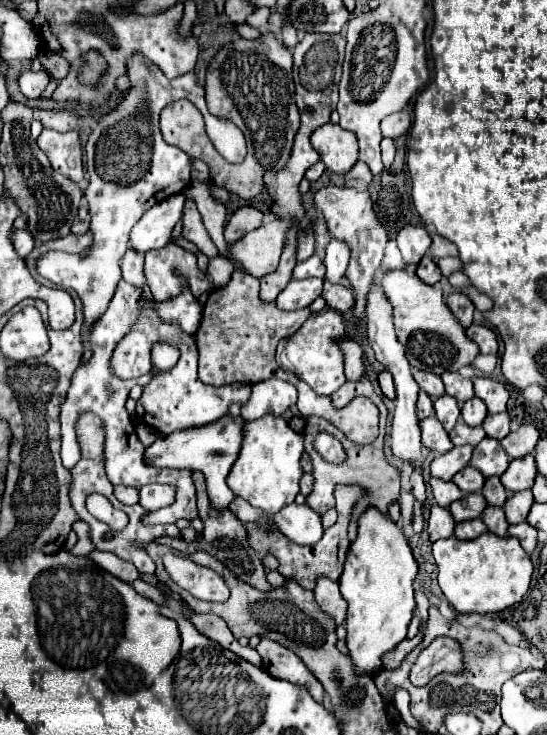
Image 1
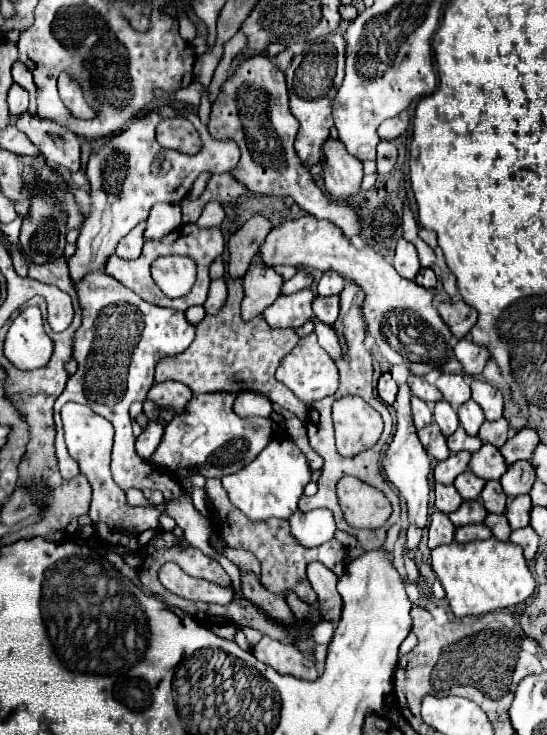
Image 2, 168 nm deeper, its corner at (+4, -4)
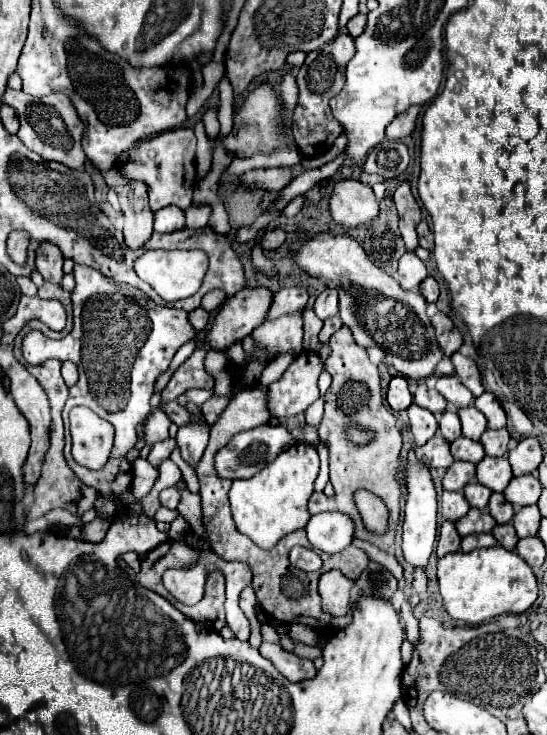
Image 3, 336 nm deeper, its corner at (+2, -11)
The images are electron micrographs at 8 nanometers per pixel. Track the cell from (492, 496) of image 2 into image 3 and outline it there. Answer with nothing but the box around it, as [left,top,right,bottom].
[489,492,515,524]

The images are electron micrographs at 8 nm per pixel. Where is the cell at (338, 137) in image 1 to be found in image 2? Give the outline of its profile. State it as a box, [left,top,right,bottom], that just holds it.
[323,139,363,199]

